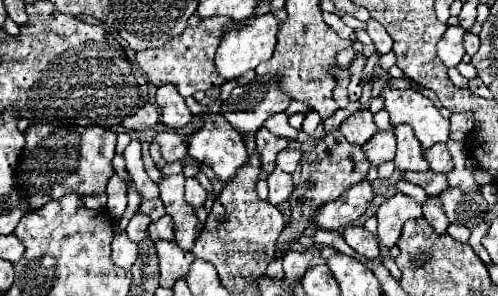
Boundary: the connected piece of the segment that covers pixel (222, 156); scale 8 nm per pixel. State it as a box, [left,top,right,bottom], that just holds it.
[186,96,248,184]

